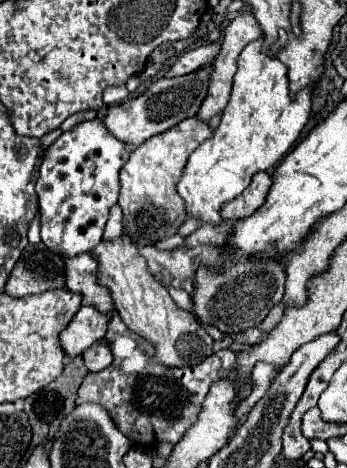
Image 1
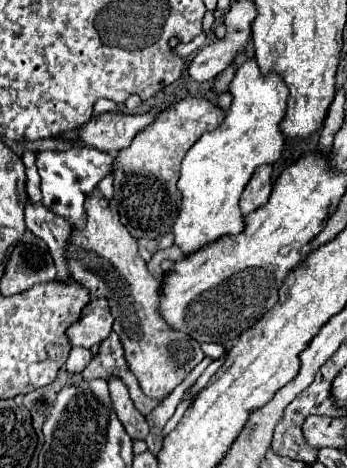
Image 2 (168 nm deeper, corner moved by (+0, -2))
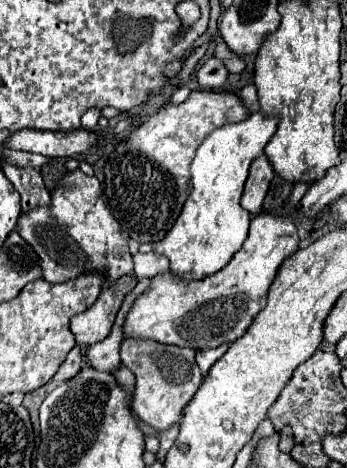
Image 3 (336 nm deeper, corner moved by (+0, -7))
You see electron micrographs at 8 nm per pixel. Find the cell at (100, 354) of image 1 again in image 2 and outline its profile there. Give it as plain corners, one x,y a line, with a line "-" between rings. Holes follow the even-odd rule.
74,347
74,349
70,351
68,361
66,361
66,369
68,369
70,373
82,373
84,367
88,367
88,363
90,363
92,357
94,357
94,355
92,355
90,349

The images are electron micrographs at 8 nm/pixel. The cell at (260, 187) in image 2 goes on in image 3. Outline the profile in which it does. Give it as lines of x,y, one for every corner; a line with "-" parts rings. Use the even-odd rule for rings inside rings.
264,154
258,156
250,166
250,176
246,180
244,194
242,194
242,200
240,200
244,210
248,210
250,214
260,212
262,200
264,200
268,188
270,188
272,178
274,178
274,170
272,170
268,158

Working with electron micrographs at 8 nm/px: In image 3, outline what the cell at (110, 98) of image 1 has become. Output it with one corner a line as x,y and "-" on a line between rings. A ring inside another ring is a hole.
91,108
87,110
81,118
81,126
84,129
93,129
98,124
98,120
101,117
101,110
98,108

